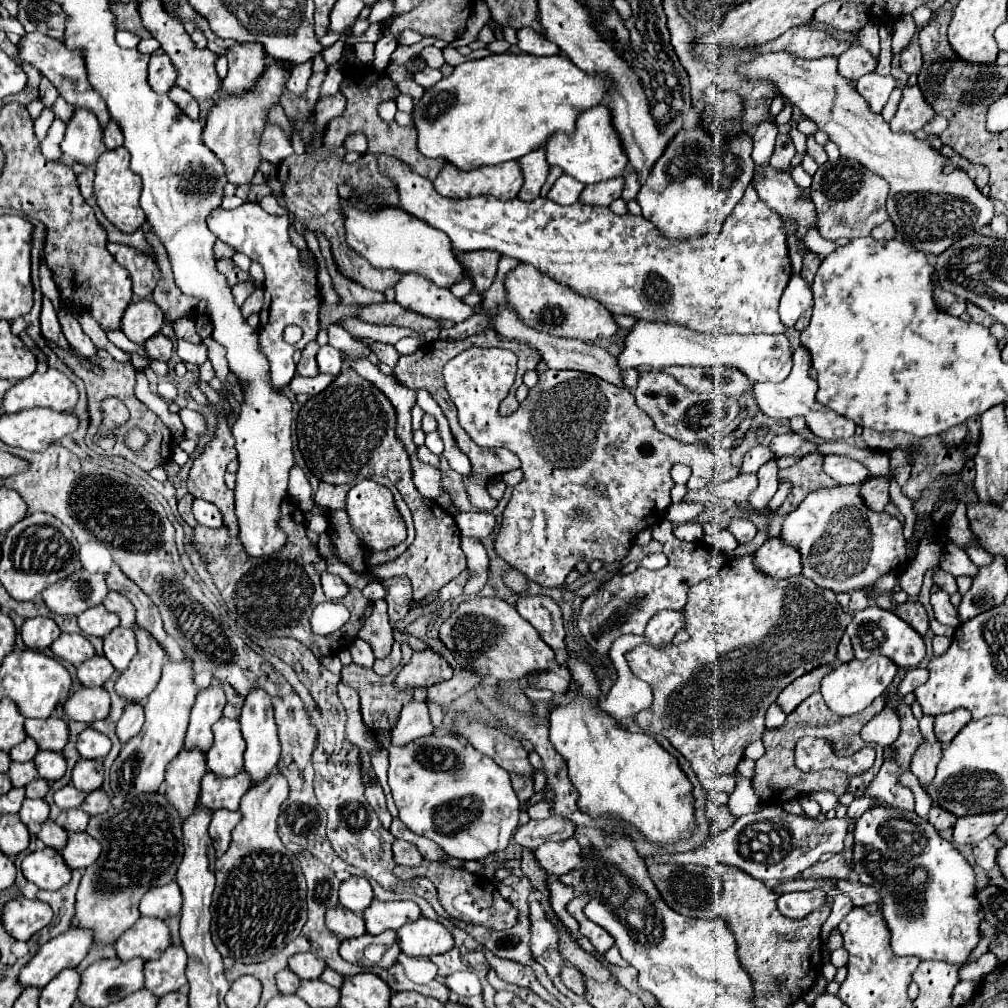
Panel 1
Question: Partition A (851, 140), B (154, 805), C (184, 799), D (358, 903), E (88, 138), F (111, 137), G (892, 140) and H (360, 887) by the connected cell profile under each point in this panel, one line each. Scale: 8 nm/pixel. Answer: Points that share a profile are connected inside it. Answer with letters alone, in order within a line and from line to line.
A G
B
C
D H
E
F

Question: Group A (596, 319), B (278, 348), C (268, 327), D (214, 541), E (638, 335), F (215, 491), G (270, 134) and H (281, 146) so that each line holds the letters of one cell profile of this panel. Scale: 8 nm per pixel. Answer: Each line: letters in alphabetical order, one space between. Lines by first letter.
A
B C
D
E
F
G H

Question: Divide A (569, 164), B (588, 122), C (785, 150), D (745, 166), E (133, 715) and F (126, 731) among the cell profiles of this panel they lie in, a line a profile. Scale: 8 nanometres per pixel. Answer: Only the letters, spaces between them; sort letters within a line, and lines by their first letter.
A B
C
D
E F

